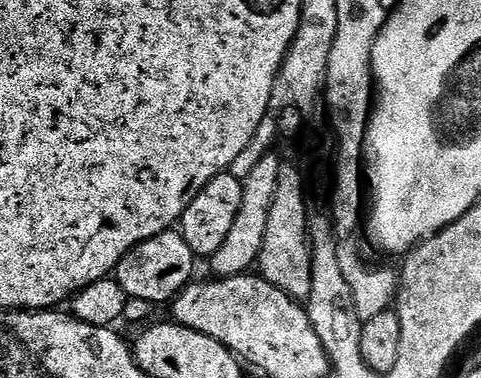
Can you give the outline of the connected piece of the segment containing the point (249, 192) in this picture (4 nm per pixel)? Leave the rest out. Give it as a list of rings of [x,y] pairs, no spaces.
[[[269,153],[258,161],[257,167],[242,181],[244,187],[242,189],[241,208],[238,209],[226,239],[222,241],[221,247],[210,258],[213,276],[242,275],[251,272],[257,266],[259,250],[262,249],[266,221],[268,221],[270,207],[274,201],[275,187],[281,166],[282,160],[276,156],[276,153]]]

